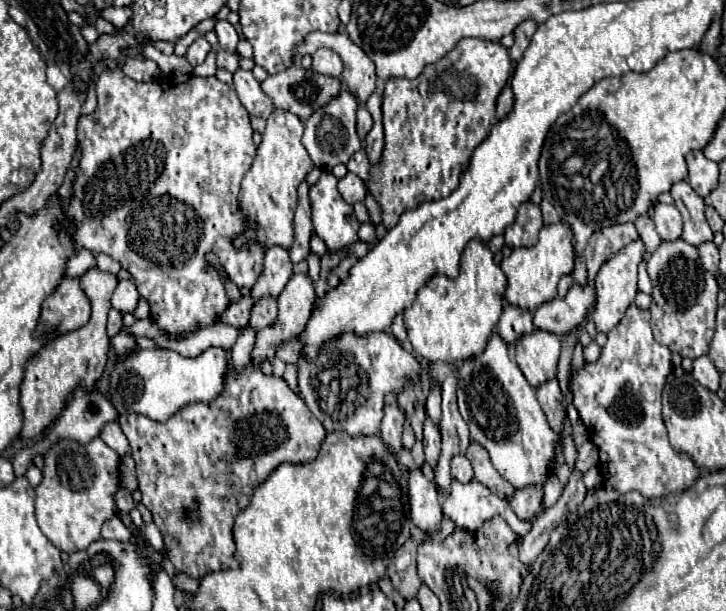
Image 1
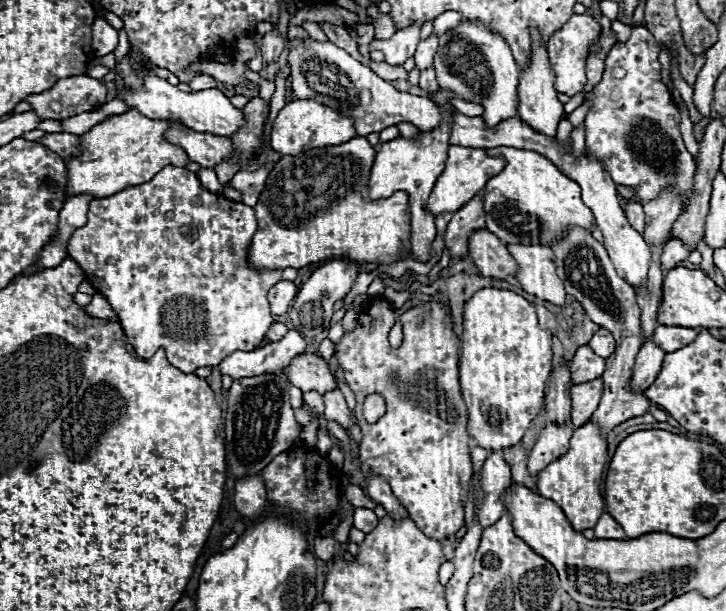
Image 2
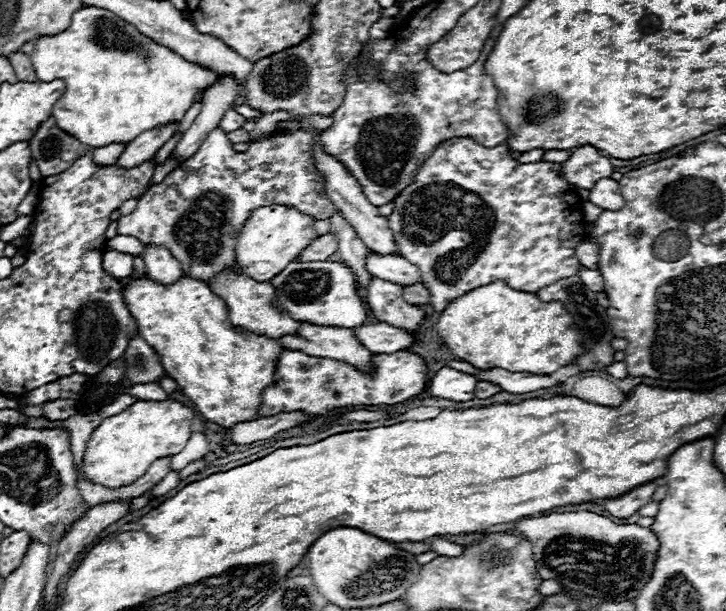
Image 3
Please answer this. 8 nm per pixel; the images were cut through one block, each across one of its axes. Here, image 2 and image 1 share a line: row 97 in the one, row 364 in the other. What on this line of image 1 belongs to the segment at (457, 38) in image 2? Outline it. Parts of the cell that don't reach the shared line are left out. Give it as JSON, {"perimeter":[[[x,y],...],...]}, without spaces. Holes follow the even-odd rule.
{"perimeter":[[[498,332],[490,336],[480,356],[472,356],[458,364],[458,380],[458,408],[470,428],[470,438],[488,450],[500,476],[516,488],[542,484],[554,466],[554,440],[562,438],[562,434],[556,434],[548,426],[534,396],[534,388],[510,358],[508,344]]]}

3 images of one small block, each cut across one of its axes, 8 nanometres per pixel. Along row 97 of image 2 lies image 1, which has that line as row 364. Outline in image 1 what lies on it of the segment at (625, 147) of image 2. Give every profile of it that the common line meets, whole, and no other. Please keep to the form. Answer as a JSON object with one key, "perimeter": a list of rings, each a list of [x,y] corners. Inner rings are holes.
{"perimeter":[[[632,304],[620,324],[608,334],[600,360],[570,376],[572,404],[590,440],[598,446],[604,486],[612,486],[622,494],[638,490],[646,498],[660,498],[668,492],[690,488],[700,476],[696,462],[670,446],[662,422],[660,394],[670,370],[670,350],[654,340],[650,312]]]}

